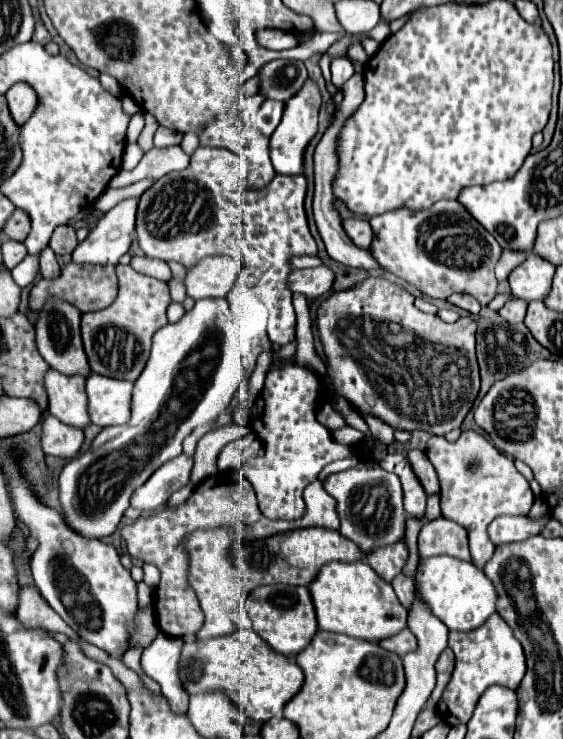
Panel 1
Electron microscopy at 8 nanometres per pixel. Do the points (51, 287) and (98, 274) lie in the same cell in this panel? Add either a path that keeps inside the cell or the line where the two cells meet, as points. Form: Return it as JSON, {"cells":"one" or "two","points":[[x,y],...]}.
{"cells":"one","points":[[75,281]]}

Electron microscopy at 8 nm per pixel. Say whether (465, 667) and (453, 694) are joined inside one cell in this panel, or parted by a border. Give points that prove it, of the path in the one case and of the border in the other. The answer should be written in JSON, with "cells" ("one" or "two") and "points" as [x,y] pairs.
{"cells":"one","points":[[456,678]]}

